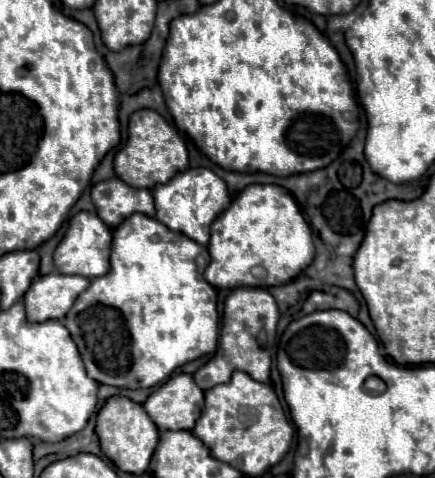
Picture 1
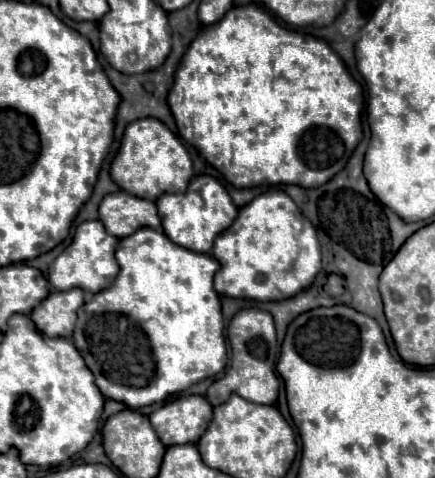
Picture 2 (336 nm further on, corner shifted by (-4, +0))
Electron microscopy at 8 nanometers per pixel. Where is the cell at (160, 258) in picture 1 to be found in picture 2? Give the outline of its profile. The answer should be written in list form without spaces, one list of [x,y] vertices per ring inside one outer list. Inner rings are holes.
[[[142,227],[134,235],[120,239],[116,259],[120,265],[118,277],[108,289],[94,293],[92,299],[78,309],[78,321],[72,335],[72,341],[84,357],[88,369],[94,373],[96,387],[102,395],[120,401],[130,409],[138,409],[160,403],[170,395],[220,373],[226,367],[228,351],[222,307],[218,293],[212,287],[218,261],[212,255],[178,247],[162,231],[152,227]]]

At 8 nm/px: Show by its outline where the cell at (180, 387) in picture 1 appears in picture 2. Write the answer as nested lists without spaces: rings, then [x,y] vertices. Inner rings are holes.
[[[184,395],[150,413],[150,423],[166,447],[196,443],[210,419],[212,405],[202,395]]]

